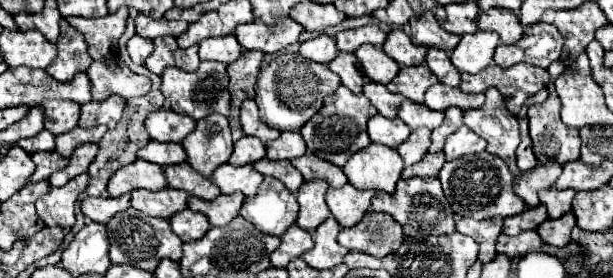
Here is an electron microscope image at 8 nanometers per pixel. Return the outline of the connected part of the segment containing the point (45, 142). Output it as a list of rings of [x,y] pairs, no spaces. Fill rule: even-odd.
[[[41,130],[41,134],[37,134],[37,136],[33,136],[33,138],[21,140],[19,146],[21,146],[23,150],[27,150],[29,154],[39,152],[39,150],[51,152],[51,150],[55,150],[55,136],[49,134],[49,130]]]

